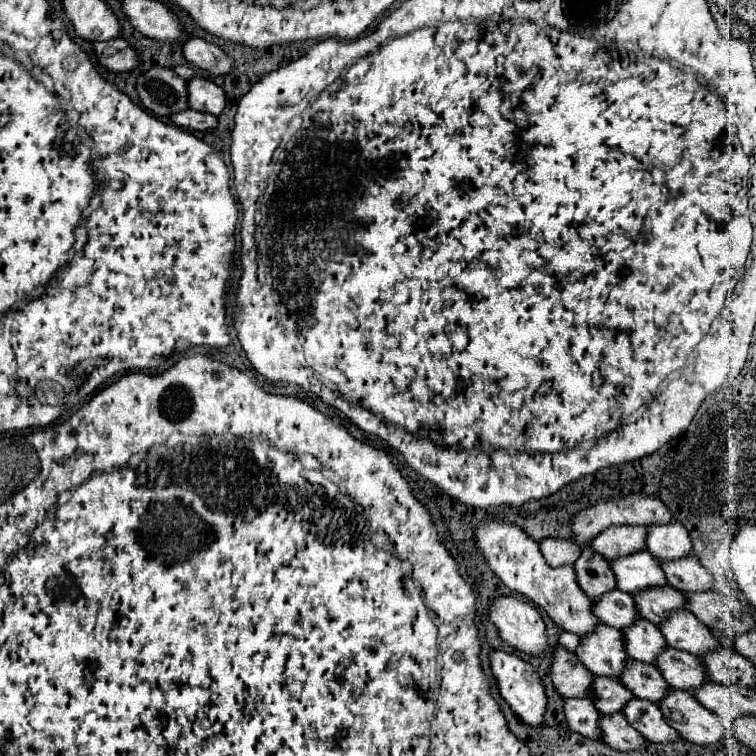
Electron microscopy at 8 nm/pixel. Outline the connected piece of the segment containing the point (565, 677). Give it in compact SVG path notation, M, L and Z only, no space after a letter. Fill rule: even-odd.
M563 646L553 648L551 660L551 682L561 696L567 698L585 698L591 686L593 674L579 664L577 656Z

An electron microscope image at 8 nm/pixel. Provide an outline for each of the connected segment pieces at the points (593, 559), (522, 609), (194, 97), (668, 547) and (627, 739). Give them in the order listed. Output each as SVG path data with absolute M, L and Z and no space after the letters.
M585 548L575 562L575 574L579 588L591 598L597 600L601 594L615 588L615 576L611 572L609 560L599 556L595 550Z
M499 596L489 606L489 620L509 646L535 656L547 650L545 622L533 604L515 596Z
M195 76L187 82L189 90L189 106L199 112L209 112L219 116L225 106L225 92L209 78Z
M677 520L671 524L647 526L647 550L659 560L675 560L691 552L691 540L685 526Z
M607 714L599 720L603 742L609 744L615 750L637 750L641 744L645 744L645 738L631 728L631 724L625 720L623 714Z

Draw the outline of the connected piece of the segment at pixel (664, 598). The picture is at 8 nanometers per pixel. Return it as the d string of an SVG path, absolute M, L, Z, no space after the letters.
M657 586L657 588L647 588L631 594L635 600L635 608L639 616L651 620L653 624L659 624L669 610L675 608L685 608L685 598L679 590L671 586Z

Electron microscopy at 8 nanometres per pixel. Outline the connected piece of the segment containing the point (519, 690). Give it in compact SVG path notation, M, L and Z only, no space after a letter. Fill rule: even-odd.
M493 650L489 654L489 666L491 672L497 680L497 688L501 692L501 696L505 698L505 702L511 706L511 710L525 720L531 726L539 726L543 722L543 714L545 714L545 704L547 704L547 696L543 690L543 682L539 678L539 674L535 674L535 668L521 660L517 654L507 654L505 650Z

